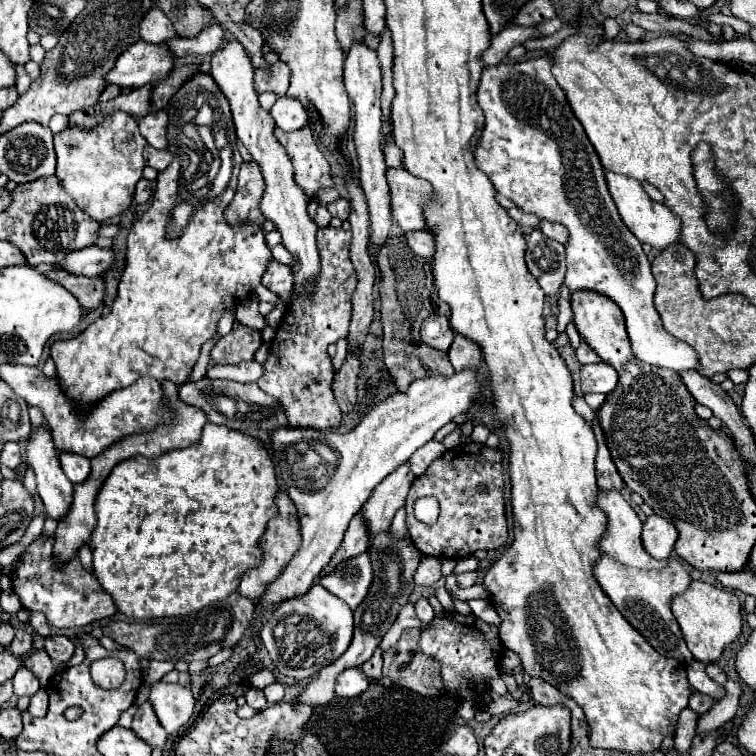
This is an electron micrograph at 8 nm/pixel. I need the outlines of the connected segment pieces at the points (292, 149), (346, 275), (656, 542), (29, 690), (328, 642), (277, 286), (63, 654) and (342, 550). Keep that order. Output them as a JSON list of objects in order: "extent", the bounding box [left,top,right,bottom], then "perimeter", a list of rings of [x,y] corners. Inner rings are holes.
[{"extent":[275,126,335,198],"perimeter":[[[309,126],[295,132],[279,132],[279,128],[275,128],[275,138],[287,150],[295,168],[295,182],[301,186],[307,198],[315,198],[319,188],[335,186],[329,162]]]},{"extent":[257,226,357,430],"perimeter":[[[331,226],[319,228],[317,250],[321,256],[321,274],[313,298],[293,292],[289,312],[281,322],[281,330],[277,330],[277,336],[273,340],[271,356],[263,364],[265,374],[257,382],[259,388],[281,400],[283,408],[287,408],[289,426],[293,428],[325,430],[339,426],[343,418],[331,392],[333,366],[327,354],[327,346],[347,336],[351,320],[351,294],[357,286],[357,274],[349,260],[349,242],[351,234],[345,232],[343,228],[331,228]],[[295,322],[299,322],[299,328],[305,330],[291,330]]]},{"extent":[643,514,677,560],"perimeter":[[[651,514],[643,522],[643,542],[645,542],[645,550],[653,558],[665,560],[665,558],[669,558],[669,554],[677,542],[677,530],[669,520],[665,520],[657,514]]]},{"extent":[13,666,41,696],"perimeter":[[[25,666],[19,668],[19,672],[13,676],[13,688],[17,696],[35,696],[41,688],[39,680],[35,680],[35,674],[31,674]]]},{"extent":[261,582,353,678],"perimeter":[[[319,582],[307,594],[279,604],[261,630],[265,648],[271,654],[275,668],[289,678],[315,678],[319,670],[335,662],[351,644],[353,612],[343,600],[331,596]]]},{"extent":[261,260,293,306],"perimeter":[[[271,260],[261,284],[265,288],[269,288],[273,294],[277,294],[285,306],[289,306],[289,298],[291,298],[291,290],[293,290],[293,276],[291,276],[291,268],[285,264],[279,264],[277,260]]]},{"extent":[45,636,75,664],"perimeter":[[[49,636],[45,638],[45,650],[55,664],[65,664],[75,650],[75,644],[67,636]]]},{"extent":[321,514,369,576],"perimeter":[[[359,514],[351,520],[347,532],[345,532],[345,538],[339,546],[339,550],[335,552],[335,556],[331,558],[329,566],[323,568],[321,576],[325,574],[331,574],[335,570],[335,566],[339,566],[341,562],[349,560],[349,558],[355,558],[363,552],[367,552],[367,542],[369,542],[369,536],[367,536],[367,528],[363,528],[363,520],[359,520]]]}]

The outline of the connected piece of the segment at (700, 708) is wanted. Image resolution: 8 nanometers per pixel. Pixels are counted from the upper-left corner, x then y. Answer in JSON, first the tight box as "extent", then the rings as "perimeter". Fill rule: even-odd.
{"extent":[689,692,715,716],"perimeter":[[[695,692],[691,698],[689,698],[689,708],[697,714],[697,716],[703,716],[705,712],[709,712],[713,706],[715,706],[715,698],[711,696],[705,696],[701,692]]]}

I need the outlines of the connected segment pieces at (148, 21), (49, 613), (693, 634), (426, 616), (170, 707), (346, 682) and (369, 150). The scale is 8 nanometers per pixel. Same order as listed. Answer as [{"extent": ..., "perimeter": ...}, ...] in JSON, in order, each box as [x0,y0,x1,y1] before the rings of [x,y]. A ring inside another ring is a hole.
[{"extent":[141,8,175,44],"perimeter":[[[153,8],[151,12],[147,12],[147,16],[141,22],[141,38],[145,42],[163,44],[163,42],[171,40],[173,36],[175,36],[173,24],[159,8]]]},{"extent":[13,536,117,628],"perimeter":[[[39,536],[19,558],[21,564],[13,572],[13,590],[21,598],[23,608],[39,610],[55,628],[85,628],[95,620],[109,618],[117,612],[113,598],[101,588],[75,556],[69,564],[57,568],[53,562],[53,538]]]},{"extent":[671,582,743,664],"perimeter":[[[693,582],[687,592],[677,596],[671,604],[673,614],[683,630],[685,642],[693,654],[695,660],[709,664],[715,658],[721,658],[721,650],[731,644],[743,628],[743,616],[741,616],[741,602],[733,592],[727,592],[725,588],[717,588],[705,582]]]},{"extent":[415,598,435,624],"perimeter":[[[421,598],[415,602],[415,612],[417,612],[417,618],[423,622],[423,624],[429,624],[433,618],[435,618],[435,612],[431,608],[431,604],[427,602],[427,598]]]},{"extent":[149,682,193,734],"perimeter":[[[157,682],[151,688],[151,696],[149,696],[155,714],[161,722],[161,726],[171,734],[175,730],[179,730],[193,714],[193,692],[189,688],[177,686],[177,684],[165,684],[165,682]]]},{"extent":[335,668,369,698],"perimeter":[[[351,668],[347,672],[341,672],[337,678],[335,692],[339,698],[355,698],[363,694],[369,686],[369,678],[361,672],[361,668]]]},{"extent":[345,40,391,256],"perimeter":[[[363,40],[353,42],[347,58],[345,58],[345,88],[355,106],[355,146],[361,164],[361,186],[369,204],[369,222],[371,222],[371,248],[369,252],[375,256],[379,252],[379,244],[383,244],[383,236],[387,236],[391,226],[389,216],[389,184],[385,178],[385,160],[379,146],[381,140],[381,66],[377,52],[371,50]]]}]

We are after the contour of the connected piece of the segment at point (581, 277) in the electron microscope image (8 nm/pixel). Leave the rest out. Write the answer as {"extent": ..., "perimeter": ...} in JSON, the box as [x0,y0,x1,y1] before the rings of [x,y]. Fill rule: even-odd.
{"extent":[475,56,699,372],"perimeter":[[[541,56],[529,62],[497,64],[485,68],[477,86],[477,102],[483,108],[485,126],[475,146],[475,164],[489,176],[495,190],[513,200],[517,208],[521,208],[523,212],[531,212],[543,220],[565,224],[571,236],[571,240],[565,246],[567,250],[565,284],[569,292],[573,294],[579,290],[595,290],[611,298],[625,314],[633,354],[641,362],[659,368],[669,368],[675,372],[697,370],[699,366],[697,352],[689,344],[667,334],[667,330],[663,328],[663,322],[653,304],[655,278],[651,274],[649,258],[643,252],[641,242],[631,234],[631,230],[623,224],[617,212],[617,206],[607,188],[605,170],[599,162],[599,156],[593,144],[589,142],[581,122],[573,116],[573,110],[567,104],[563,90],[557,86],[551,74],[551,58]]]}

